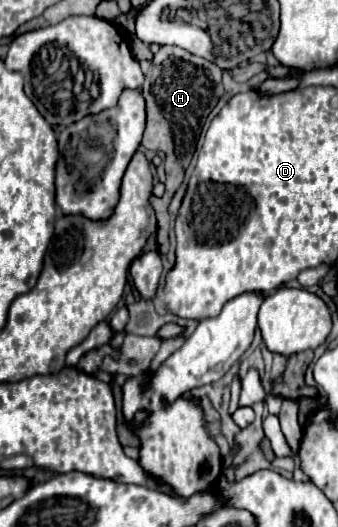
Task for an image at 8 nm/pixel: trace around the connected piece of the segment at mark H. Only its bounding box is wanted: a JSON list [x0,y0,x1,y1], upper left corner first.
[142,46,224,180]

